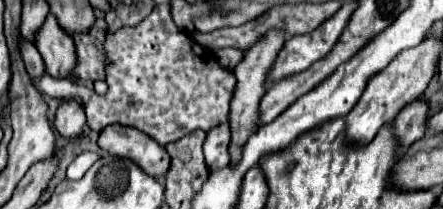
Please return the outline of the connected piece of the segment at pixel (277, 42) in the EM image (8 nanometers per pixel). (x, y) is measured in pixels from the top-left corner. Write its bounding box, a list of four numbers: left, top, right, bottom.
[229,30,285,164]

